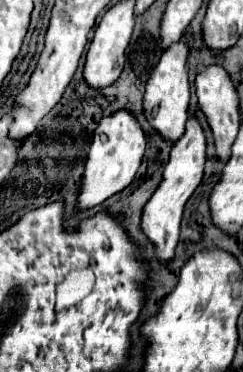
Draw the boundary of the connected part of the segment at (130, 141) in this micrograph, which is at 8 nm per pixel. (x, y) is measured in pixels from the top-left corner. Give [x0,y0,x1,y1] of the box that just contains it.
[80,109,146,209]

